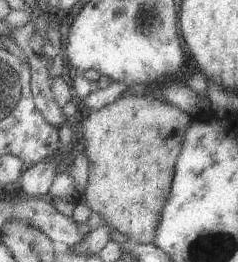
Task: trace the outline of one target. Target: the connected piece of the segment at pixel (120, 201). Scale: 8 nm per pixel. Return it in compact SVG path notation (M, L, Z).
M147 94L118 97L98 110L90 110L89 115L83 117L82 145L88 156L89 169L88 185L81 199L93 213L102 217L103 224L111 225L112 229L137 243L153 243L160 213L169 195L182 133L190 118L188 113L174 105Z

